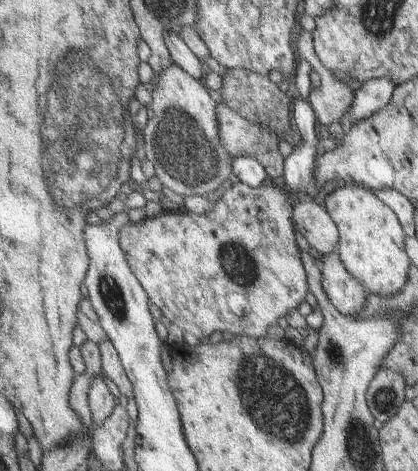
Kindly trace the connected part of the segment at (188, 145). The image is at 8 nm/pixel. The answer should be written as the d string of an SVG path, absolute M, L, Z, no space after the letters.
M171 63L154 79L155 93L150 108L154 112L145 130L147 152L165 189L184 198L213 194L234 172L234 158L221 142L218 104L209 90L181 66Z

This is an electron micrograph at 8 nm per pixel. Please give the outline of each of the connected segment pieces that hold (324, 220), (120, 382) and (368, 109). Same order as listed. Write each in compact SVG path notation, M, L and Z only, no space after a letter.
M305 199L294 206L293 214L296 230L313 249L323 255L337 250L340 232L326 207L317 204L314 199Z
M103 341L99 344L102 352L104 374L118 387L118 390L127 398L134 396L134 386L128 372L122 363L119 351L113 341Z
M383 76L369 78L367 82L360 84L359 88L354 90L353 104L349 109L345 126L357 124L363 118L385 108L394 88L395 84Z

